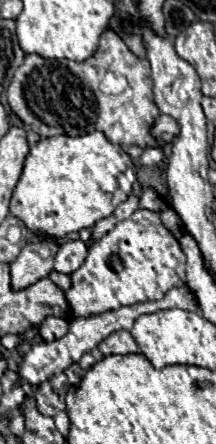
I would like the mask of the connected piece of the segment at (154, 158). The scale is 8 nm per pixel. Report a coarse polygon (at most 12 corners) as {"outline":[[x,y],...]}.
{"outline":[[146,148],[136,166],[162,162],[164,148]]}

